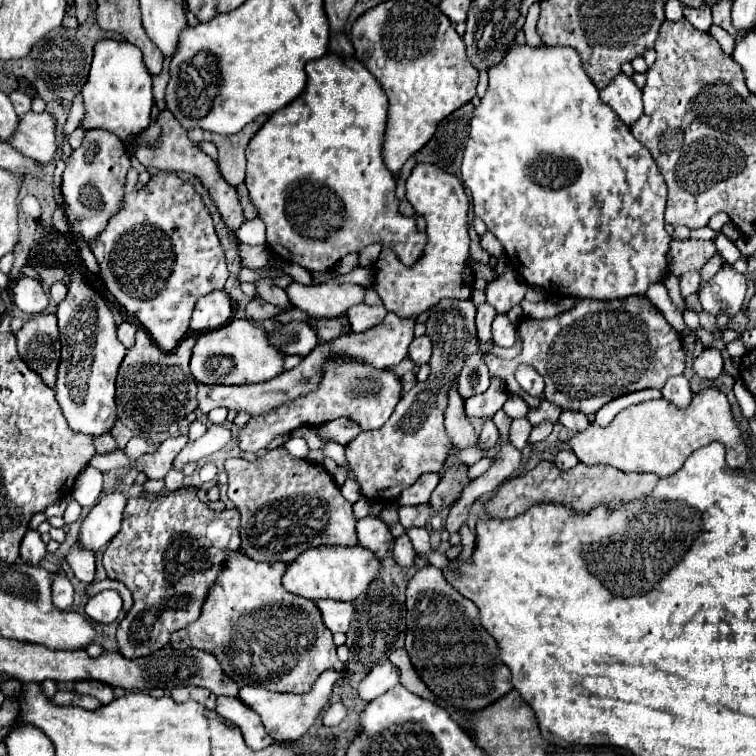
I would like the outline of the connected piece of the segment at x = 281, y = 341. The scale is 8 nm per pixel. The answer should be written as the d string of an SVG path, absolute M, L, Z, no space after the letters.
M300 320L278 324L274 330L268 330L268 340L282 354L286 354L286 356L296 354L302 358L308 356L314 350L314 346L318 344L316 332Z

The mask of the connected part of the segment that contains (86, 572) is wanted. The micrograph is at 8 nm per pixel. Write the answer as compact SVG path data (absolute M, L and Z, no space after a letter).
M72 544L66 554L66 562L70 564L70 568L78 580L82 580L82 582L94 580L94 552L82 548L80 544Z

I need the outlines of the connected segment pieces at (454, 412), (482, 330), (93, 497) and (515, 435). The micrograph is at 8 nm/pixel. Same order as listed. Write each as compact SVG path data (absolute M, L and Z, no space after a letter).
M454 382L448 390L448 406L444 416L446 416L446 432L454 446L480 448L478 436L474 434L474 428L464 414L464 398L458 394L458 382Z
M486 302L478 306L476 310L476 332L478 332L478 344L484 346L486 342L492 340L492 334L490 334L490 324L494 320L496 312L492 312L492 306L488 306Z
M88 466L84 468L84 472L80 472L80 476L76 478L72 496L80 506L94 506L98 496L102 492L102 472Z
M516 418L510 428L510 442L518 450L522 450L528 444L528 436L532 432L532 424L526 418Z

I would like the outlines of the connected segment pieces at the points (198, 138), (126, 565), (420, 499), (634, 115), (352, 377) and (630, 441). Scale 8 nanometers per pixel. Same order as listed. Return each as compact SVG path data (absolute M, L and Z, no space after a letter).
M258 116L246 128L242 128L242 132L232 134L232 136L220 136L220 134L212 134L208 130L194 128L194 130L188 130L188 138L192 142L212 142L212 144L216 144L222 176L224 176L224 180L228 180L230 186L236 188L246 178L244 150L246 150L250 138L262 128L262 124L266 120L268 120L268 116Z
M182 486L168 496L144 494L140 498L128 500L122 528L110 540L102 558L108 578L120 580L122 584L126 584L134 596L134 606L124 616L116 632L118 652L124 658L132 660L132 658L154 654L156 650L168 644L172 632L192 624L200 616L200 606L204 604L204 596L208 594L212 580L216 580L220 568L224 566L228 552L240 550L238 522L240 522L240 514L234 508L216 512L216 510L210 510L204 502L200 502L194 486Z
M424 474L414 486L406 488L400 494L398 504L402 504L402 506L406 506L406 504L410 504L410 506L428 504L430 502L430 494L438 486L438 482L440 482L440 476L438 474Z
M622 72L614 76L606 88L600 90L600 98L618 114L626 126L634 124L642 112L640 88Z
M332 356L330 360L324 360L320 384L314 390L310 390L308 396L304 394L296 400L280 404L268 414L250 418L250 422L236 434L240 450L258 452L284 432L296 430L300 426L320 426L324 422L330 422L342 416L356 422L362 430L380 428L384 426L388 416L394 412L394 406L398 404L402 396L400 392L402 392L402 384L392 370L376 370L374 366L360 360Z
M704 388L694 394L690 406L684 410L676 410L666 398L640 402L616 414L606 428L590 424L584 432L578 432L568 440L572 452L584 464L608 464L622 472L650 472L660 478L678 472L694 450L704 448L710 442L724 444L726 464L730 468L742 468L746 464L748 456L740 428L730 412L726 394L716 388Z

